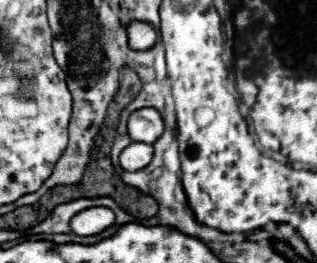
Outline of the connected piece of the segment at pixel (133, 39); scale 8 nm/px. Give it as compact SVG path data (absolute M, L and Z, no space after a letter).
M131 22L129 24L129 46L133 50L149 50L157 40L157 34L147 22Z

